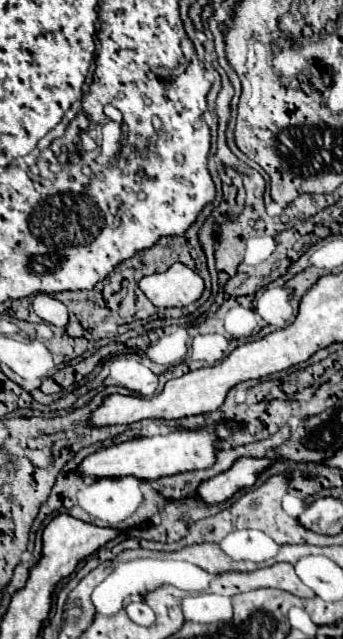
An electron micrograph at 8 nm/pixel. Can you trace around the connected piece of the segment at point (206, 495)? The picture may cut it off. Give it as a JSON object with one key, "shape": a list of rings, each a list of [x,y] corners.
{"shape":[[[239,458],[227,472],[223,472],[223,474],[207,480],[207,482],[201,482],[199,496],[207,504],[223,502],[223,500],[231,498],[239,488],[253,486],[257,474],[271,464],[273,464],[271,458],[261,458],[261,460]]]}

